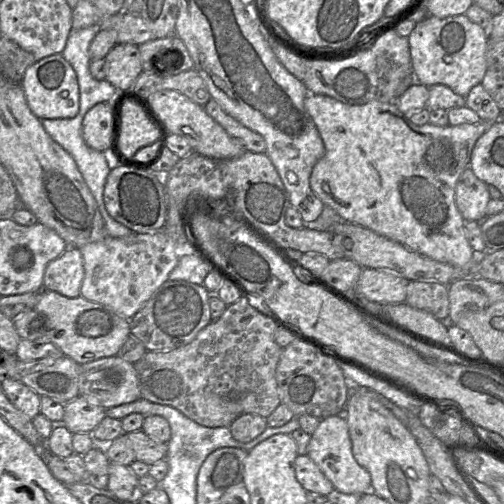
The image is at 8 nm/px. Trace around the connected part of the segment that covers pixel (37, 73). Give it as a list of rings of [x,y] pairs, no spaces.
[[[61,54],[47,56],[28,67],[21,86],[31,112],[40,120],[71,119],[79,112],[77,75]]]

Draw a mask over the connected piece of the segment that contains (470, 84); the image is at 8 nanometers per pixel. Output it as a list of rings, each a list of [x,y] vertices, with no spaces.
[[[465,14],[446,18],[420,16],[408,37],[415,81],[427,87],[444,85],[466,97],[486,73],[487,31]]]

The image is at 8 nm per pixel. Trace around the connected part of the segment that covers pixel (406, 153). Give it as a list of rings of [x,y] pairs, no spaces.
[[[309,94],[304,101],[304,105],[318,129],[325,148],[323,157],[314,165],[310,176],[310,187],[324,205],[333,208],[346,222],[373,230],[381,236],[398,242],[412,251],[439,262],[449,263],[457,267],[469,267],[476,255],[483,254],[475,253],[467,240],[465,220],[456,206],[455,194],[460,175],[470,165],[472,151],[476,141],[494,122],[479,121],[478,123],[460,124],[457,126],[434,126],[427,123],[417,126],[396,107],[394,102],[371,101],[362,105],[348,105],[332,97],[317,94]]]

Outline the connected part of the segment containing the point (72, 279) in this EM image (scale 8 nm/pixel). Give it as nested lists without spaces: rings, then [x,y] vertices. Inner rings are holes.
[[[67,248],[59,257],[47,264],[43,289],[75,298],[80,295],[83,278],[84,267],[80,249]]]

